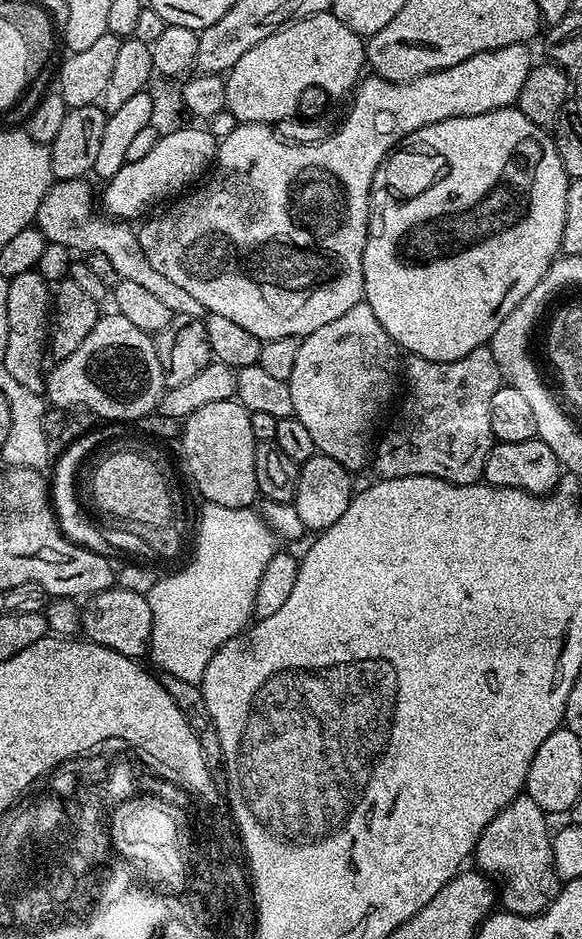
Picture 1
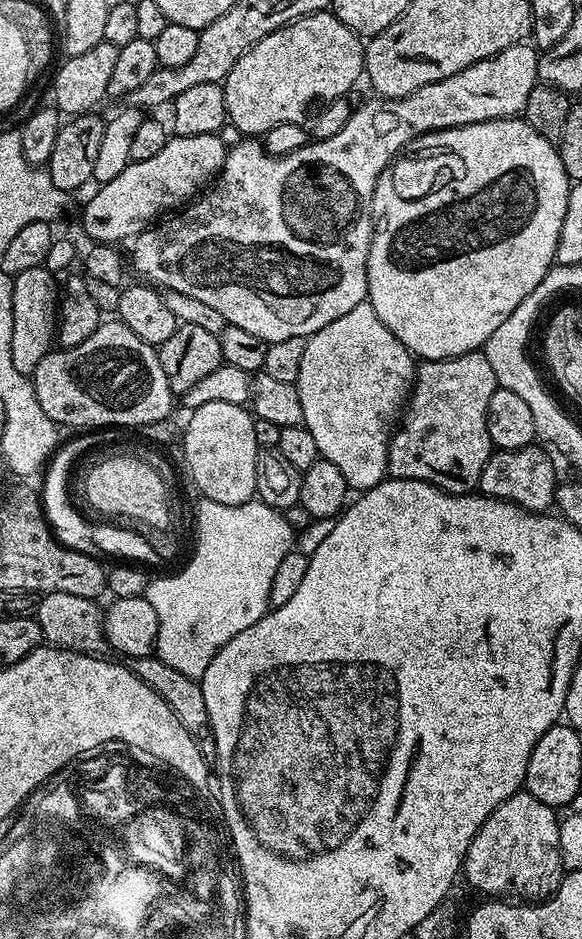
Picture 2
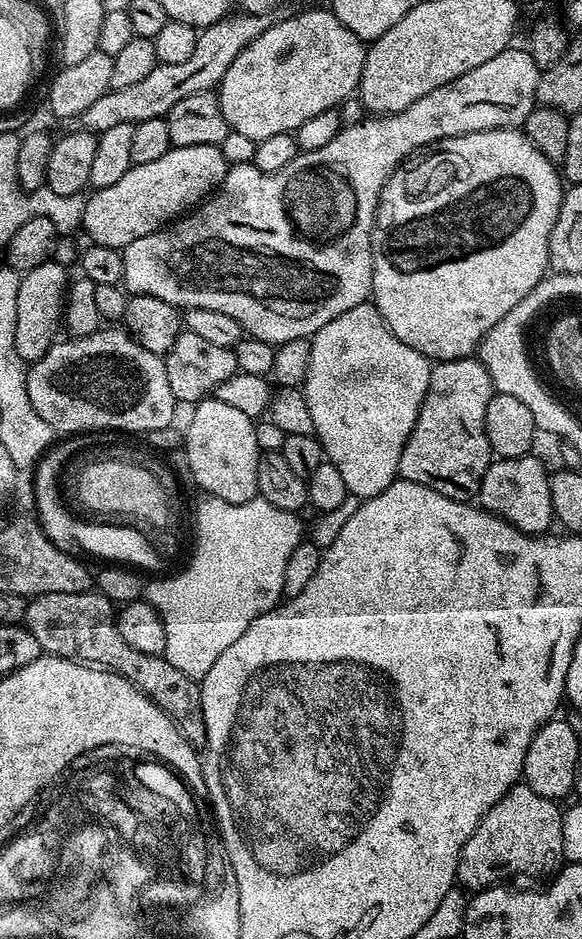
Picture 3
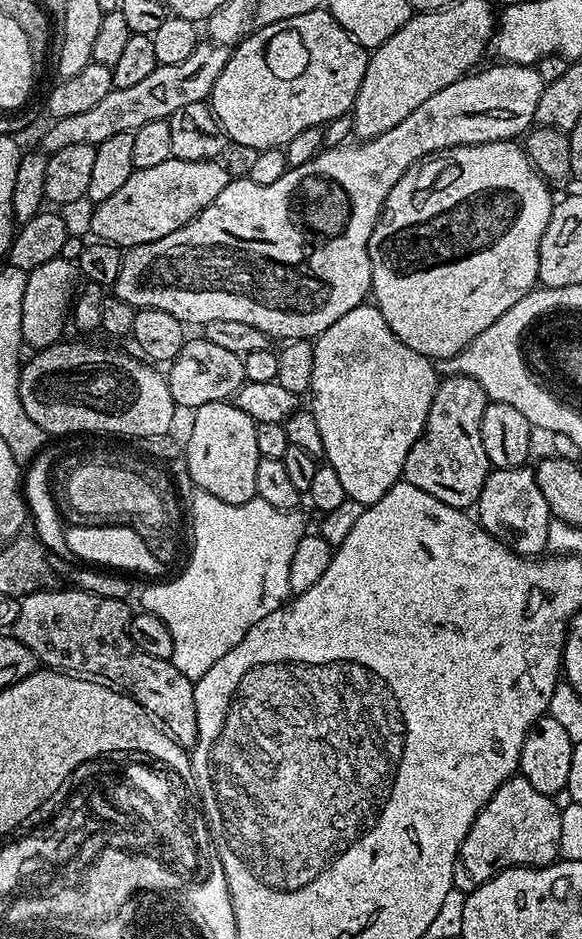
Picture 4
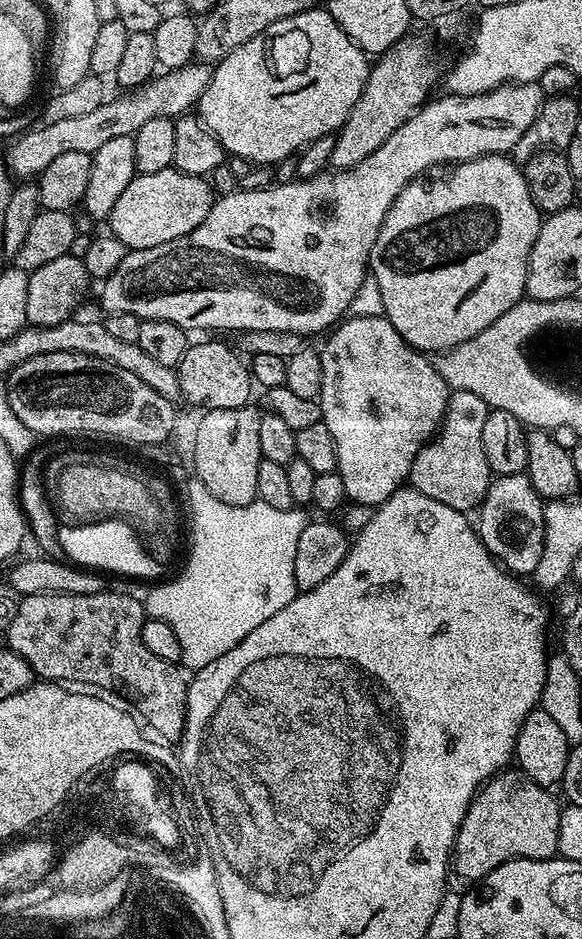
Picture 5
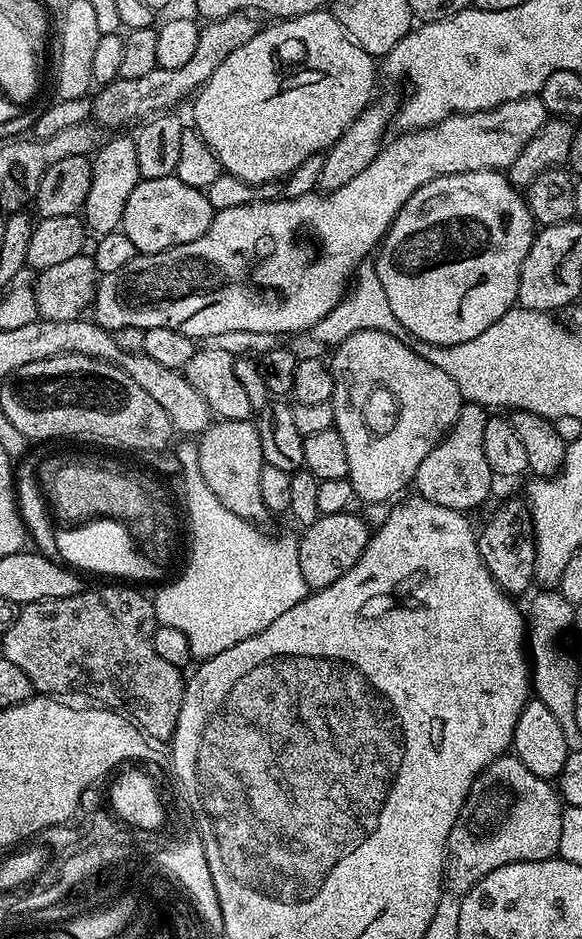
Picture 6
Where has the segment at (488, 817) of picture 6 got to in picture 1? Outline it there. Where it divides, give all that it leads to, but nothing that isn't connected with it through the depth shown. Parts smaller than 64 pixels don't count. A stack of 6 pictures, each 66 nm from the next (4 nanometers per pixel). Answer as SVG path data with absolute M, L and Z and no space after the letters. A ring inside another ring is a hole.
M521 794L511 800L476 839L475 867L493 877L504 876L504 881L498 884L498 900L505 912L538 916L547 910L554 898L558 898L562 881L552 865L553 833L548 832L548 820L534 798Z

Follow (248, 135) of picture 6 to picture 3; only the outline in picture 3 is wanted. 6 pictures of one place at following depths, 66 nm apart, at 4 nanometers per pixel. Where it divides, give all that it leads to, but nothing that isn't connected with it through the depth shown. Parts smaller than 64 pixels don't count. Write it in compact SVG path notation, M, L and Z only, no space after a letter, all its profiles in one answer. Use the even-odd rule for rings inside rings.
M316 8L313 12L300 12L289 20L277 19L265 32L258 34L258 38L254 38L254 42L234 58L234 62L230 62L230 70L226 70L218 85L222 114L229 129L245 135L248 140L262 142L310 123L315 116L330 111L335 104L342 103L351 92L353 95L359 89L365 51L365 41L346 30L330 10L324 9L323 12Z

